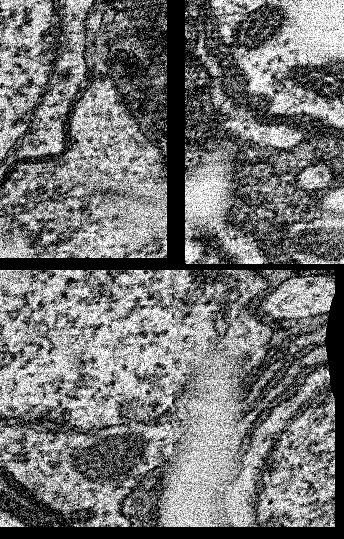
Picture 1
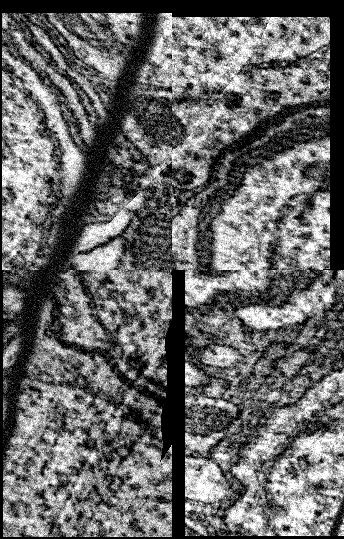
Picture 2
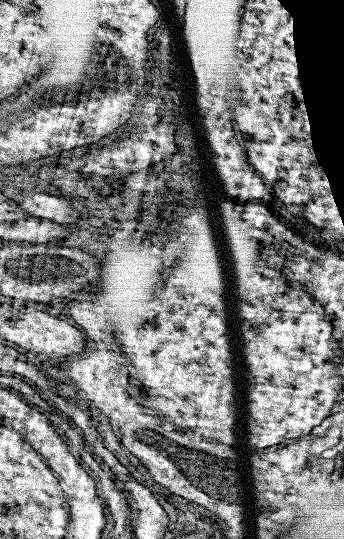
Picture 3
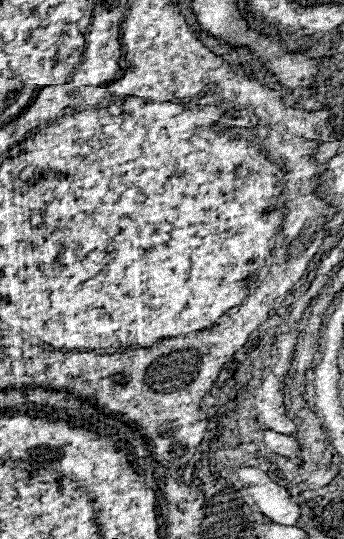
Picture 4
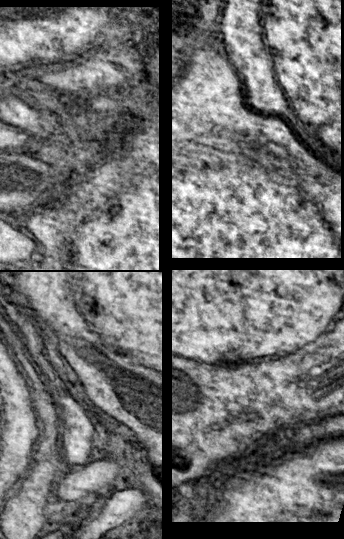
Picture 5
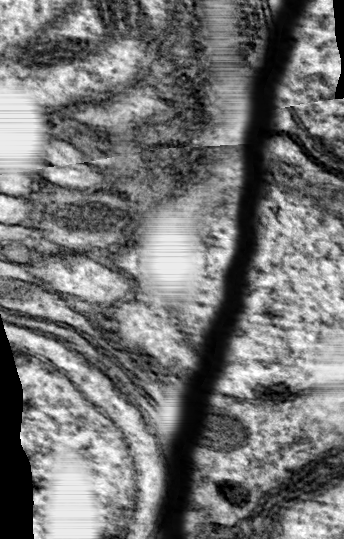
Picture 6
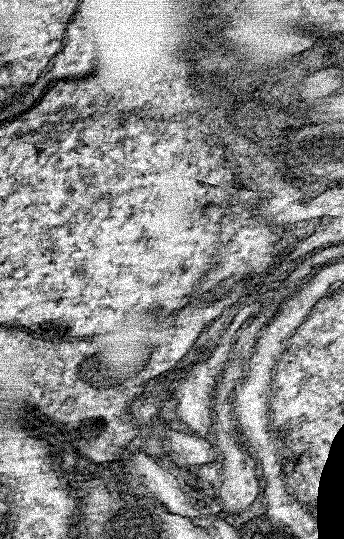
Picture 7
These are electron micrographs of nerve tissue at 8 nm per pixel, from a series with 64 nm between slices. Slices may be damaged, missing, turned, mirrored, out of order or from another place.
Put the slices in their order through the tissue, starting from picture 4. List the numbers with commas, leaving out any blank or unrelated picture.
4, 2, 1, 7, 6, 5, 3

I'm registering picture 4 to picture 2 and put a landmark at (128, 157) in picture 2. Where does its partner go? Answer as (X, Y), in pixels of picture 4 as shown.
(210, 403)

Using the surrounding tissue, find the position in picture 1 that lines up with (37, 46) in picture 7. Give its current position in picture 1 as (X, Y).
(4, 128)

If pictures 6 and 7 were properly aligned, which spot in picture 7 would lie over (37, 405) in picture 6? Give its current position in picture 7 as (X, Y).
(342, 331)

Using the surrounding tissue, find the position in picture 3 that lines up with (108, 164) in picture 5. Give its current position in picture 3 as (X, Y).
(148, 240)

